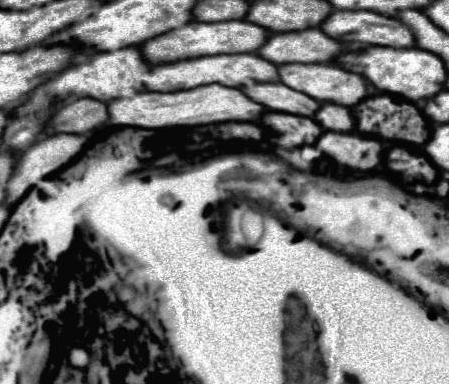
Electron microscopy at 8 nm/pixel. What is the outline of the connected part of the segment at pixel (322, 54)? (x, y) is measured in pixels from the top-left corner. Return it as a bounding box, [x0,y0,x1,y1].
[257,29,345,65]

